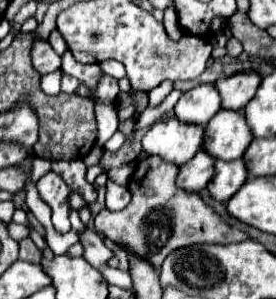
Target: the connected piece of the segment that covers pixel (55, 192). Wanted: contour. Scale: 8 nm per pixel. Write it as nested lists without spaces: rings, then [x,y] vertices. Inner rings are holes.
[[[49,172],[45,174],[39,182],[37,182],[37,190],[43,198],[45,204],[49,204],[51,212],[53,212],[53,226],[57,232],[69,232],[71,224],[69,224],[69,194],[71,188],[63,182],[61,176]]]

